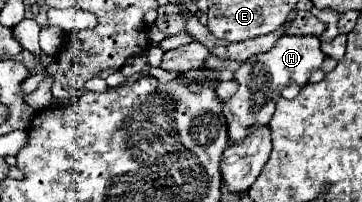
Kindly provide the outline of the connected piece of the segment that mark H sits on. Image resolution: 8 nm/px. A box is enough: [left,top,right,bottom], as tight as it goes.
[224,36,325,142]

